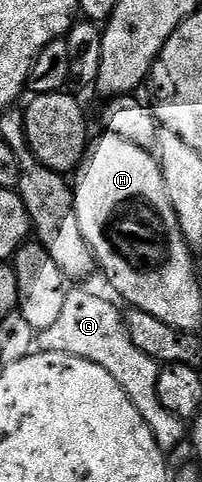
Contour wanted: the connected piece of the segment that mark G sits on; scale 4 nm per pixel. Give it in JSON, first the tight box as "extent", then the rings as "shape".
{"extent":[37,289,186,452],"shape":[[[70,289],[65,295],[63,309],[56,323],[38,333],[37,346],[47,352],[79,356],[83,360],[91,360],[91,364],[99,364],[99,368],[107,368],[107,372],[111,372],[111,376],[119,380],[119,388],[127,392],[131,404],[139,408],[143,420],[147,420],[147,428],[151,428],[159,448],[172,452],[184,438],[186,441],[186,419],[167,412],[167,408],[159,404],[157,385],[161,366],[151,356],[147,356],[147,352],[139,352],[139,348],[135,348],[135,340],[131,340],[125,326],[125,314],[117,311],[118,303],[113,302],[108,302],[89,290]]]}

